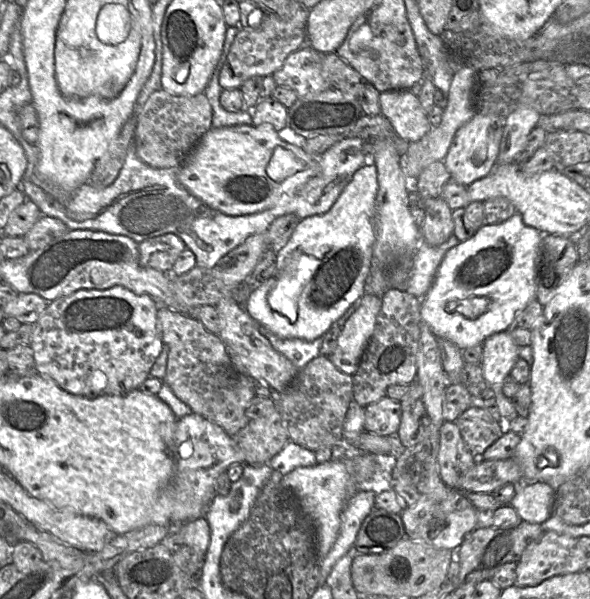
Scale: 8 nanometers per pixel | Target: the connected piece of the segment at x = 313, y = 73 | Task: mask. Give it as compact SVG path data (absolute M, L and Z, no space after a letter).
M310 45L291 53L280 69L272 74L277 86L292 89L298 96L303 98L334 87L353 87L364 81L362 76L351 67L345 60L339 57L336 52L322 53Z

